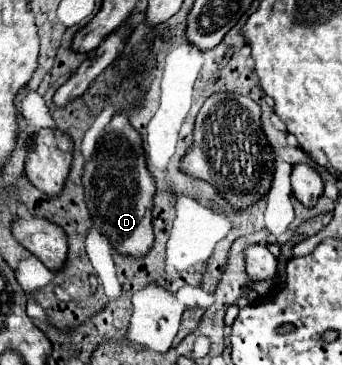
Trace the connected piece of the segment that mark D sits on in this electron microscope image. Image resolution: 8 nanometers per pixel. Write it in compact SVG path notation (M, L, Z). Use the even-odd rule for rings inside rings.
M118 111L104 127L94 155L84 163L82 183L92 223L98 223L98 231L104 231L112 249L120 255L148 255L154 243L152 199L156 193L156 179L146 167L142 137L130 125L126 111Z

